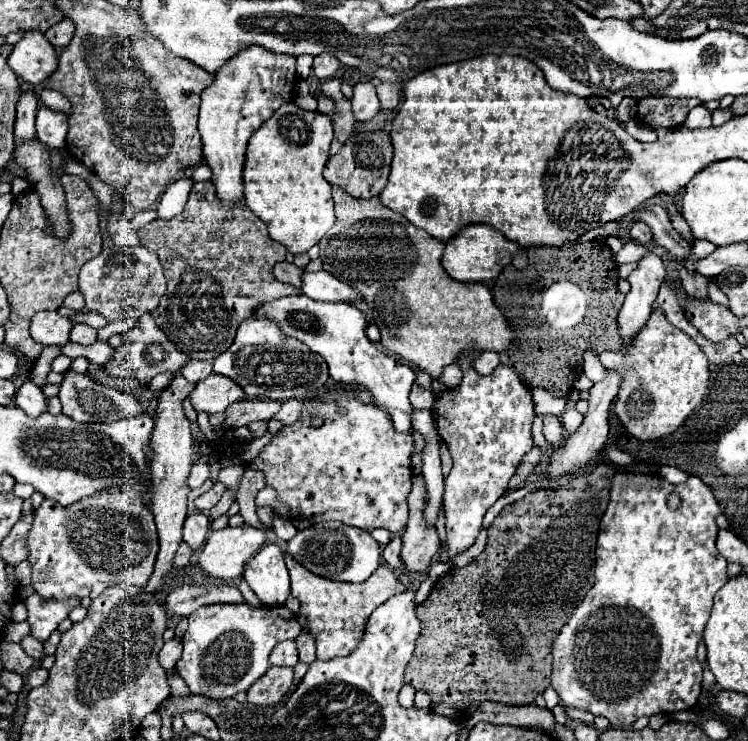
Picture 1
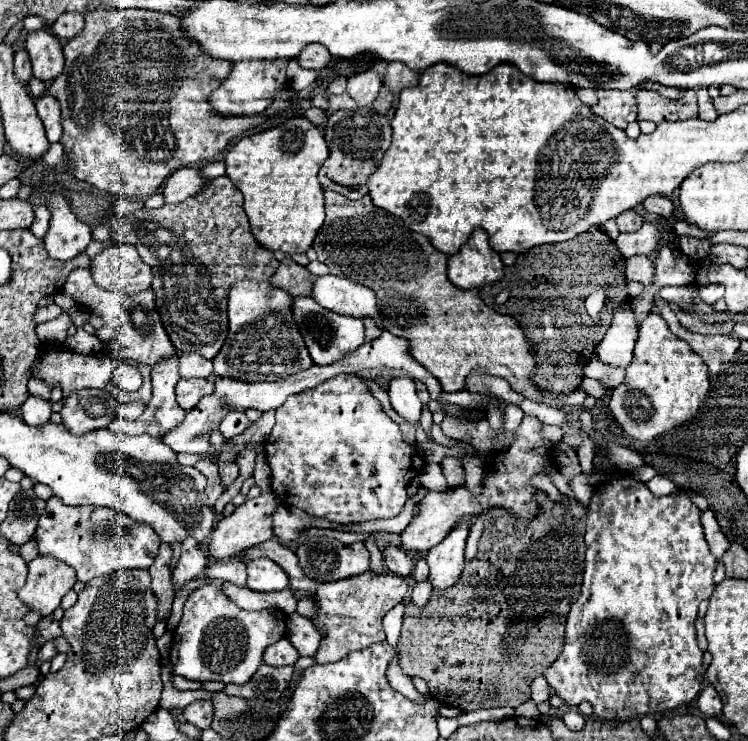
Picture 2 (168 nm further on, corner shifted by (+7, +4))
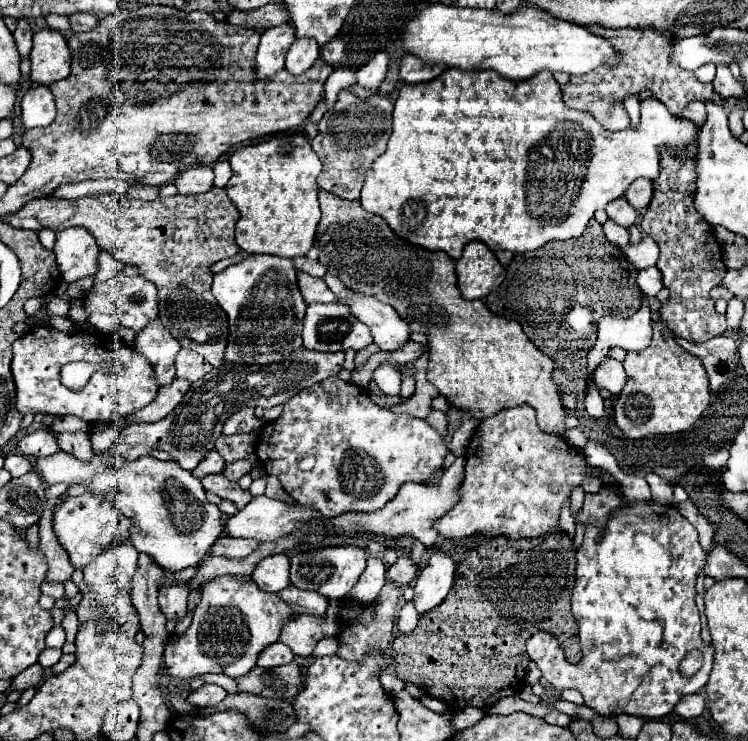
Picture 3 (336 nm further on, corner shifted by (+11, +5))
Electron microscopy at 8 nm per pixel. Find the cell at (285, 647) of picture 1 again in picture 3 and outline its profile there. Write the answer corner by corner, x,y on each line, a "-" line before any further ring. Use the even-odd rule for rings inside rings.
272,643
272,647
268,645
260,657
258,657
258,665
260,667
266,667
266,669
272,669
272,667
280,667
280,665
286,665
294,659
294,653
290,651
290,647
286,647
284,643

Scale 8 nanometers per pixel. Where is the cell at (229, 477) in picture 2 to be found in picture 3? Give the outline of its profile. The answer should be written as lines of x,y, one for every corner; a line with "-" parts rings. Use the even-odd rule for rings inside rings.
220,435
220,439
216,439
214,449
226,459
226,463
232,463
236,459
246,459
252,451
254,451
254,443
256,443
256,435

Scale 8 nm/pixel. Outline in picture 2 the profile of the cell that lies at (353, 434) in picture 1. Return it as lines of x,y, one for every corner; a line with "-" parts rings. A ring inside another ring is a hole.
338,374
320,386
290,395
276,410
276,424
266,440
272,490
282,504
340,524
394,518
406,504
406,486
422,472
422,456
402,442
400,428
386,416
368,384
354,374

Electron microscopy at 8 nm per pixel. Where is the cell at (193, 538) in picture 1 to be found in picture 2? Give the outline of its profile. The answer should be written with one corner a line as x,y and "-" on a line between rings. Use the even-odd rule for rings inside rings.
188,536
188,540
184,540
182,544
182,554
178,560
178,566
174,568
172,580
176,586
182,586
186,582
190,582
192,578
200,576
208,566
208,556
200,550
200,546
196,544
196,540
192,540
192,536

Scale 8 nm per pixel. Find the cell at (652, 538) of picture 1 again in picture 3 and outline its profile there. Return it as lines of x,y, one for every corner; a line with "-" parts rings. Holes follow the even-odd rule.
644,501
644,503
622,505
620,509
612,511
602,535
600,535
600,531
596,527
592,527
592,525
586,527
584,541
582,541
580,551
576,553
576,559
578,559
578,567
576,567
576,583
574,583
574,591
572,591
572,615
576,617
576,621
580,625
580,643
582,643
582,653
584,655
582,655
582,659
578,663
568,663
558,639
550,632
538,630
526,641
528,657
532,661
536,661
536,665
542,671
542,677
552,687
556,687
556,691
562,691
562,689
576,689
576,691
580,691
582,697
584,697
584,705
590,707
592,711
600,713
602,717
614,717
614,715
628,713
628,715
638,715
638,717
646,717
646,719
660,719
660,717
672,713
672,709
680,701
680,697
690,695
690,693
698,693
708,683
708,677
710,677
710,671
712,671
712,659
714,659
714,649
708,643
702,641
700,617
698,617
698,609
696,609
696,603
694,603
694,597
696,597
696,589
694,589
696,587
696,575
704,567
704,561
706,561
706,553
704,553
704,549
698,543
696,529
676,511
676,507
668,507
668,505
662,505
658,501
-
692,649
700,649
704,653
704,665
694,677
686,679
686,677
680,675
678,665
684,659
684,655
688,651
692,651

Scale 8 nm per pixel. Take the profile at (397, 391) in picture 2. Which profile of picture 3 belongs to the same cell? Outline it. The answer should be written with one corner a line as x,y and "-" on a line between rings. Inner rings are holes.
390,363
378,365
374,369
372,379
378,383
380,391
384,391
386,395
398,395
398,391
400,391
400,375

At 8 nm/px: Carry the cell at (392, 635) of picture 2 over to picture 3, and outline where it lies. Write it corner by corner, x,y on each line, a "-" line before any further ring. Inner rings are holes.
390,659
390,665
382,671
380,683
382,683
382,687
386,689
386,693
388,693
390,697
394,697
396,693
400,693
400,691
404,689
404,681
400,681
400,679
394,675
394,663
392,663
392,659

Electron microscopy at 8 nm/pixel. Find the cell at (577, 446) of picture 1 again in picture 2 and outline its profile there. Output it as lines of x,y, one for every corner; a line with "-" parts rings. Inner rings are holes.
628,298
620,308
614,310
612,324
602,342
596,346
598,358
612,368
628,368
628,364
632,362
632,350
636,338
638,338
638,326
632,300

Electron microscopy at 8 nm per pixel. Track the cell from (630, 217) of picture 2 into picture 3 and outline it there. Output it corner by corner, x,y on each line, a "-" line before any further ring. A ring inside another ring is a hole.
624,197
614,199
612,203
608,203
606,213
608,213
608,217
610,217
612,221
616,221
618,225
622,225
622,227
626,227
626,229
636,223
636,215
638,215

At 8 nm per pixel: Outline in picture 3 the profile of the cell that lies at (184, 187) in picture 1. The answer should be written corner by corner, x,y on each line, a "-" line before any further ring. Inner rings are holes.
196,165
186,169
176,177
176,187
180,195
196,195
196,193
206,193
214,185
214,173
210,165

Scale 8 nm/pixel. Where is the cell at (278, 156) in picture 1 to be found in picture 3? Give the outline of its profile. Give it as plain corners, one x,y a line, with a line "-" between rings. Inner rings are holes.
284,133
270,141
242,147
230,155
232,179
226,185
230,201
240,211
236,223
236,243
246,253
266,253
278,257
304,257
320,221
316,177
322,163
304,135

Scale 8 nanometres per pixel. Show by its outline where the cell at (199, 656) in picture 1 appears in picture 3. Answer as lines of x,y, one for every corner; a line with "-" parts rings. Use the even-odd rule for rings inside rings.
224,575
218,579
212,579
212,583
202,585
202,601
194,609
192,625
180,635
174,637
164,651
164,667
170,677
174,679
192,679
196,675
206,675
206,673
224,673
228,677
242,677
246,675
254,665
258,655
272,643
278,641
282,627
296,619
298,613
288,607
280,597
274,593
266,593
256,583
252,583
252,577
248,575

